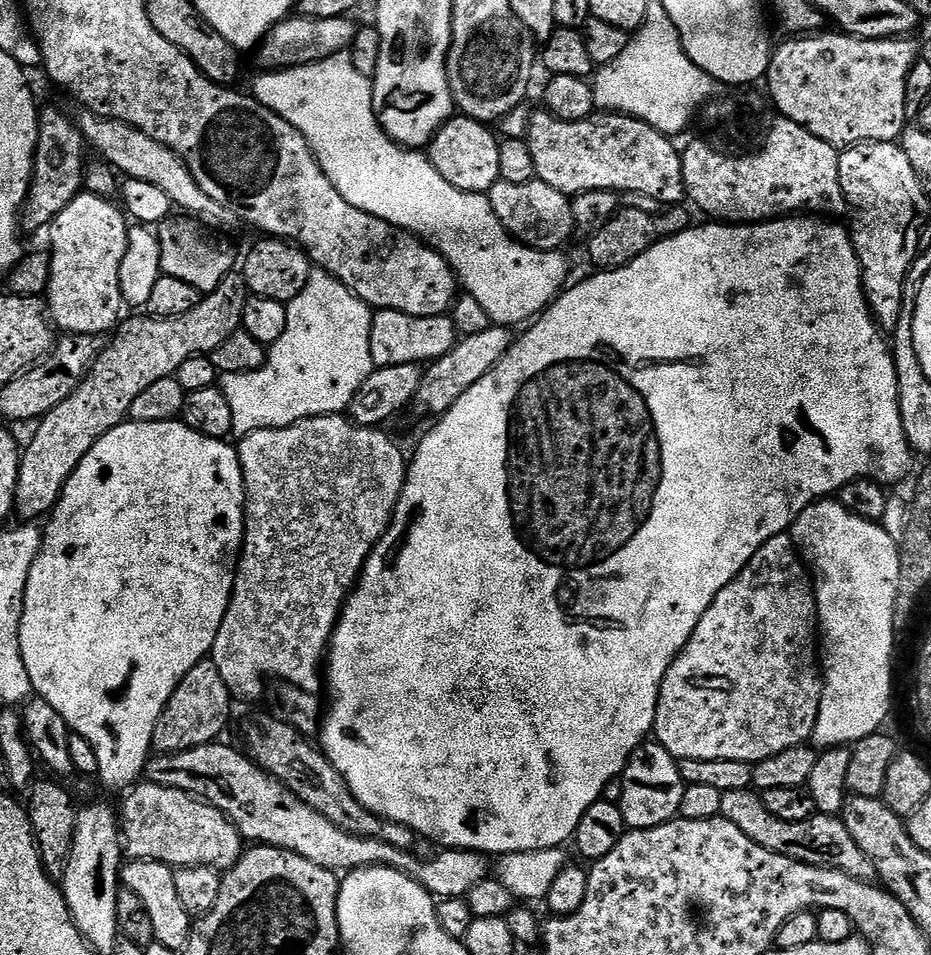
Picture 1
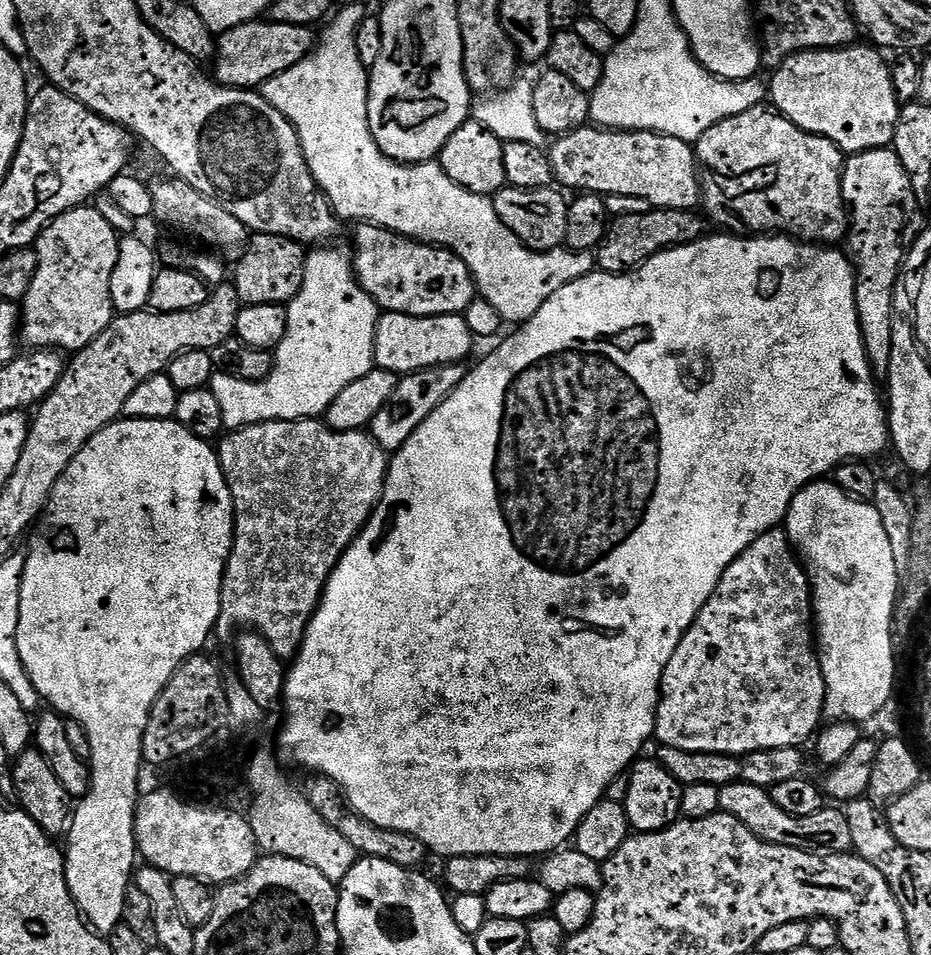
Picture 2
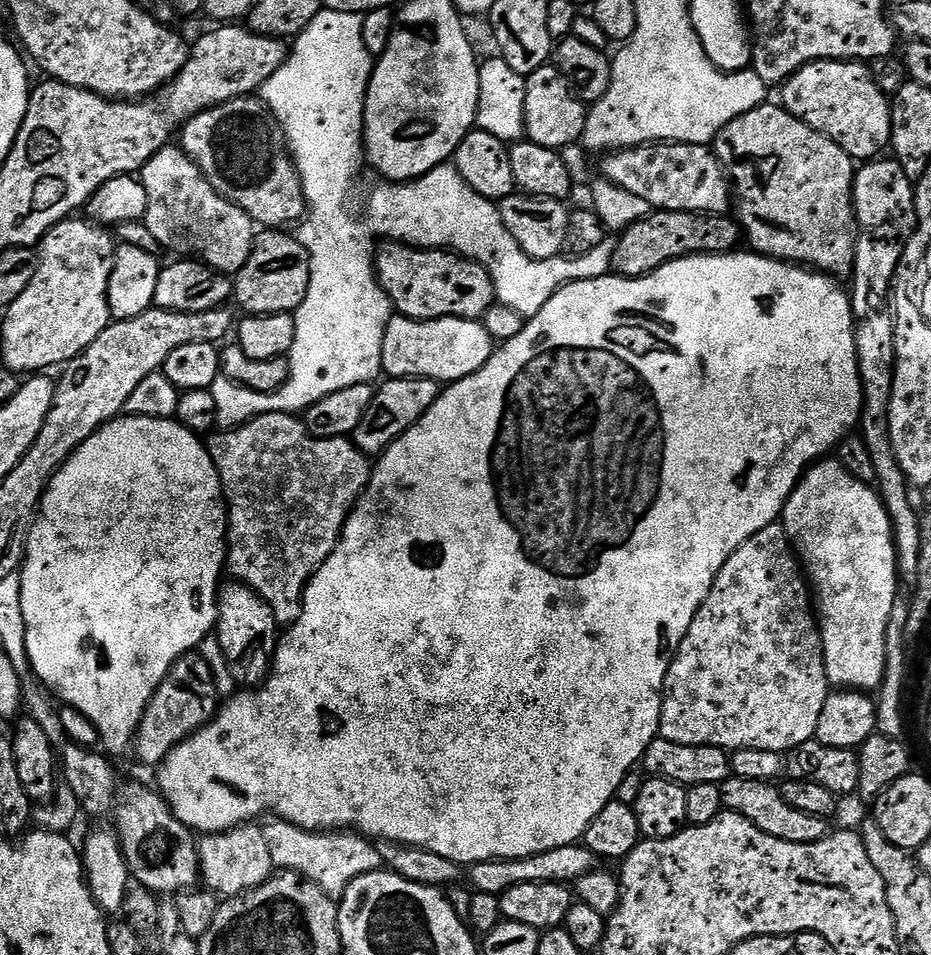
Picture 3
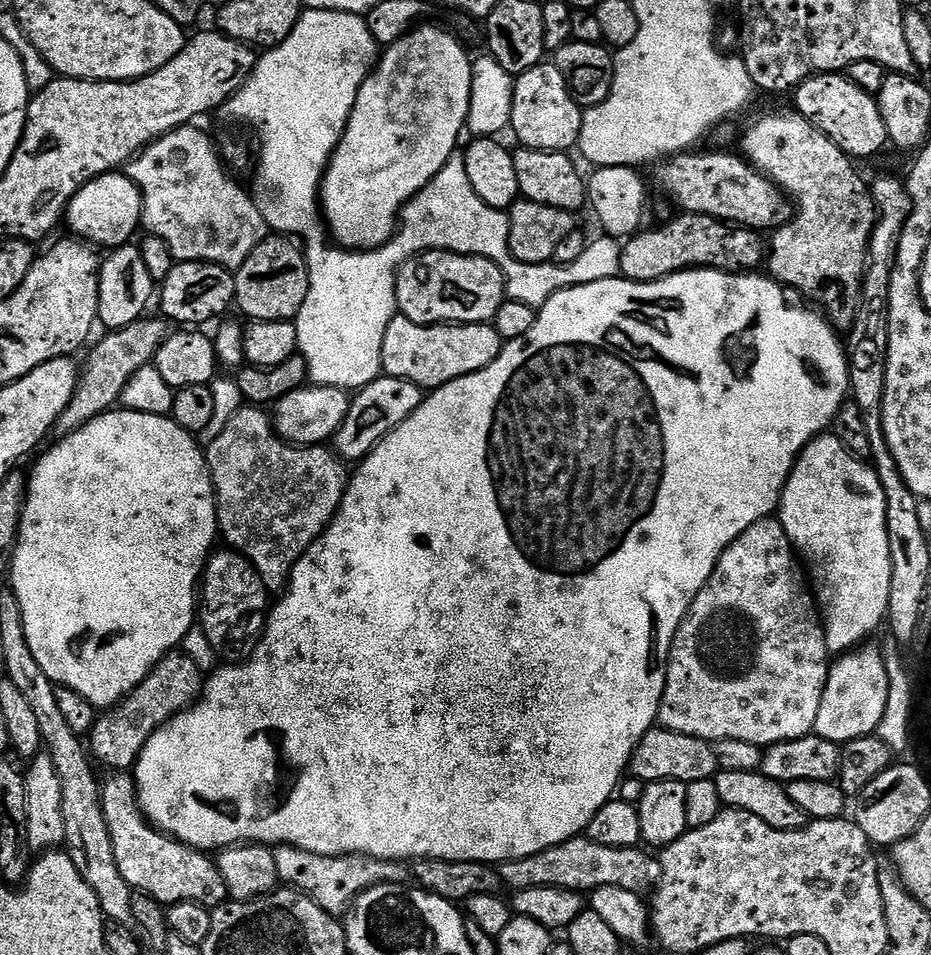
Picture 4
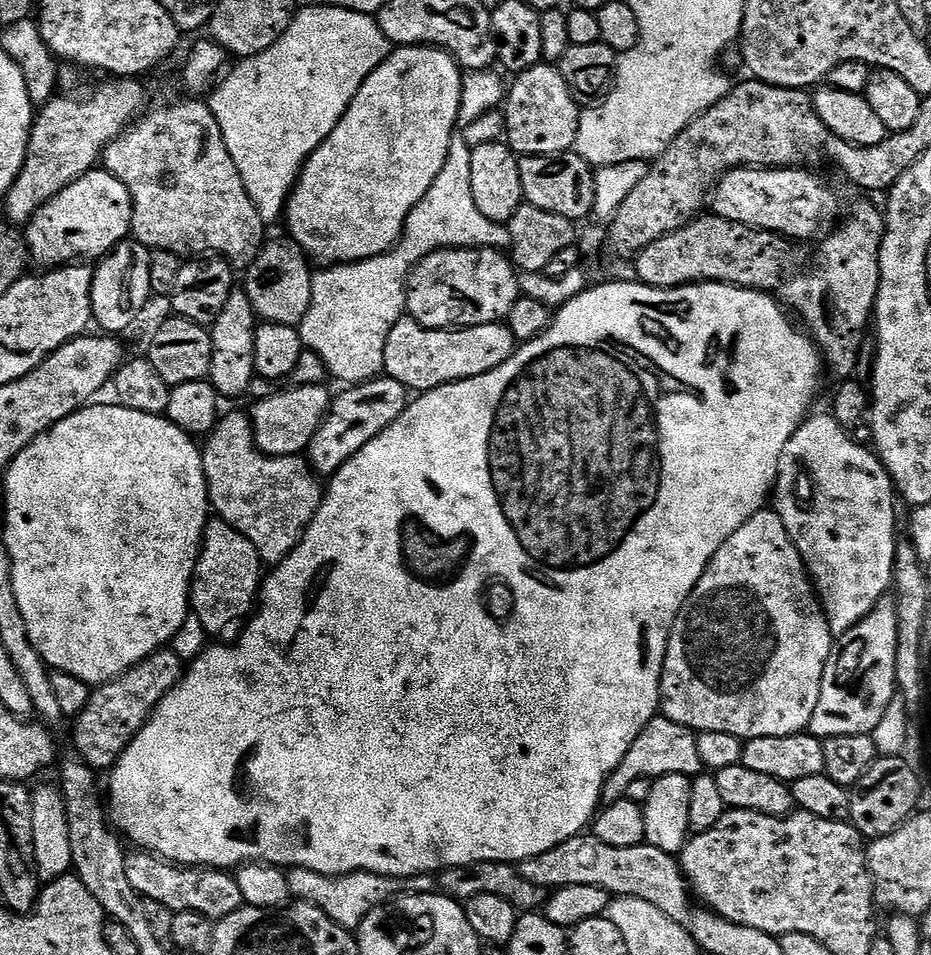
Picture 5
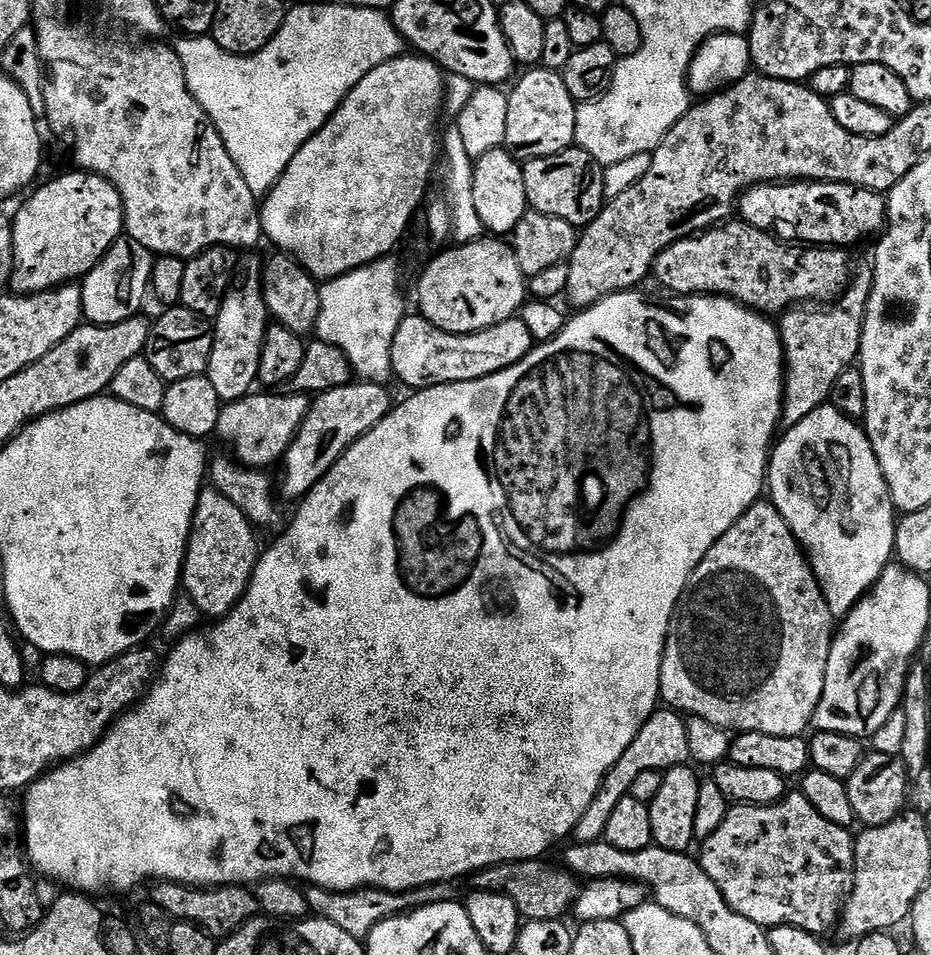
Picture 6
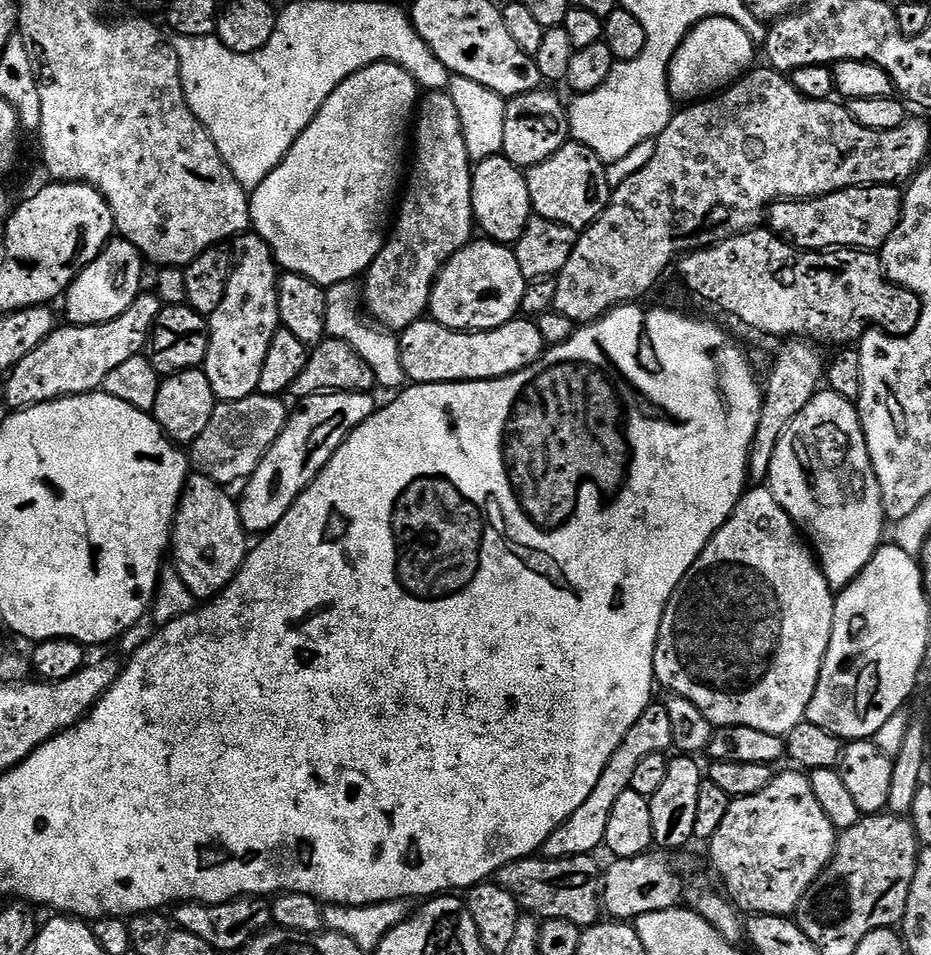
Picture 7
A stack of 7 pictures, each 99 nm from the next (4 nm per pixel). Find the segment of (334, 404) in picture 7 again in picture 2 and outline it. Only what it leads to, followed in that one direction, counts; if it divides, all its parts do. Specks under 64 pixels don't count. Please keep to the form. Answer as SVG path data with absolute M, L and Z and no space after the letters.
M463 363L444 364L441 368L407 373L397 383L394 402L382 406L382 410L378 410L378 414L372 419L370 434L378 442L378 446L382 446L389 454L397 452L406 438L410 438L410 434L414 434L414 430L418 430L418 426L422 426L422 422L426 422L426 418L430 418L430 414L434 414L434 410L438 410L444 399L464 381L464 367Z

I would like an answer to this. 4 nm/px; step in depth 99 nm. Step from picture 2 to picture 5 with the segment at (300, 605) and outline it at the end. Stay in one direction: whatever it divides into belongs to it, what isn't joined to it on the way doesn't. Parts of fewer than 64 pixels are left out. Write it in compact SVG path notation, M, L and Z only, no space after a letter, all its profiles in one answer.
M225 411L217 420L216 427L203 441L202 451L211 511L219 519L234 526L238 534L250 538L250 542L254 542L260 559L265 565L281 564L296 549L298 542L304 536L304 531L310 526L314 514L318 514L322 506L326 488L321 477L313 472L312 465L303 455L267 456L256 444L252 422L247 411Z

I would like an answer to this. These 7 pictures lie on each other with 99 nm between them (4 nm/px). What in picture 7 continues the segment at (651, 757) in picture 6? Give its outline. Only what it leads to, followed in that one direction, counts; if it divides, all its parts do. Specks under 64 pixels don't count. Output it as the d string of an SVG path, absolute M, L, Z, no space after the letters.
M653 702L648 705L646 710L642 710L642 718L630 726L626 738L614 750L610 762L606 762L606 770L602 778L598 778L598 786L590 790L590 798L546 838L542 849L543 855L550 860L565 860L571 856L591 856L603 845L606 838L606 826L610 819L610 810L614 806L614 801L630 788L630 777L634 775L634 769L642 763L642 758L649 757L650 754L659 752L667 753L672 748L674 733L670 727L670 714L666 714L666 706L663 702Z

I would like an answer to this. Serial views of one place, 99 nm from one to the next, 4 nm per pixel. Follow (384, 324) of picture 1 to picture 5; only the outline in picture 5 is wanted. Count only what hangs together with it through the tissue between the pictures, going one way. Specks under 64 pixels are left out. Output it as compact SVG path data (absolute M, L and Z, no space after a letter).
M402 318L386 338L384 372L387 379L402 382L413 393L428 392L456 380L469 380L486 374L516 351L518 341L507 323L483 324L473 328L423 328L411 318Z

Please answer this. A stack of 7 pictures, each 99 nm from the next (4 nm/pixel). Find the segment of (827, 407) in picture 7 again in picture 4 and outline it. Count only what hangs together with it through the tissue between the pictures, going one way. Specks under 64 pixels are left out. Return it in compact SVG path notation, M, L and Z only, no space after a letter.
M821 434L802 449L796 457L796 465L788 476L784 493L780 495L778 509L780 525L786 530L788 540L798 553L807 575L810 577L810 587L815 595L818 611L824 622L824 637L828 643L829 653L843 654L853 648L863 645L864 640L876 627L885 623L890 602L890 538L886 538L886 494L882 490L882 482L878 482L878 474L867 459L856 456L849 450L837 436Z

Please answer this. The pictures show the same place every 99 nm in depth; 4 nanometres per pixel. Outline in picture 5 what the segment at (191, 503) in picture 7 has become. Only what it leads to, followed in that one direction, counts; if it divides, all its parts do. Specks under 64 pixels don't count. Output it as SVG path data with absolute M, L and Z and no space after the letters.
M209 519L200 547L200 557L196 563L196 573L192 575L190 601L191 615L202 622L209 637L223 637L220 636L223 632L235 633L238 626L243 625L253 615L262 583L260 568L262 569L262 561L250 538L238 534L234 526L222 519Z

